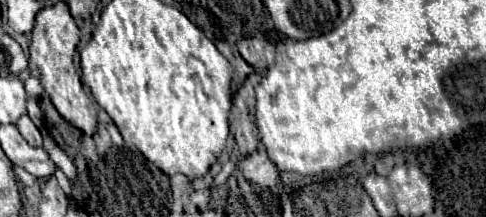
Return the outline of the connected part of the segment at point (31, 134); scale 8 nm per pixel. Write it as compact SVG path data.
M22 115L22 117L16 121L16 127L18 127L20 135L22 135L30 145L40 145L40 143L42 143L42 135L40 135L40 131L36 129L36 125L30 121L28 115Z

